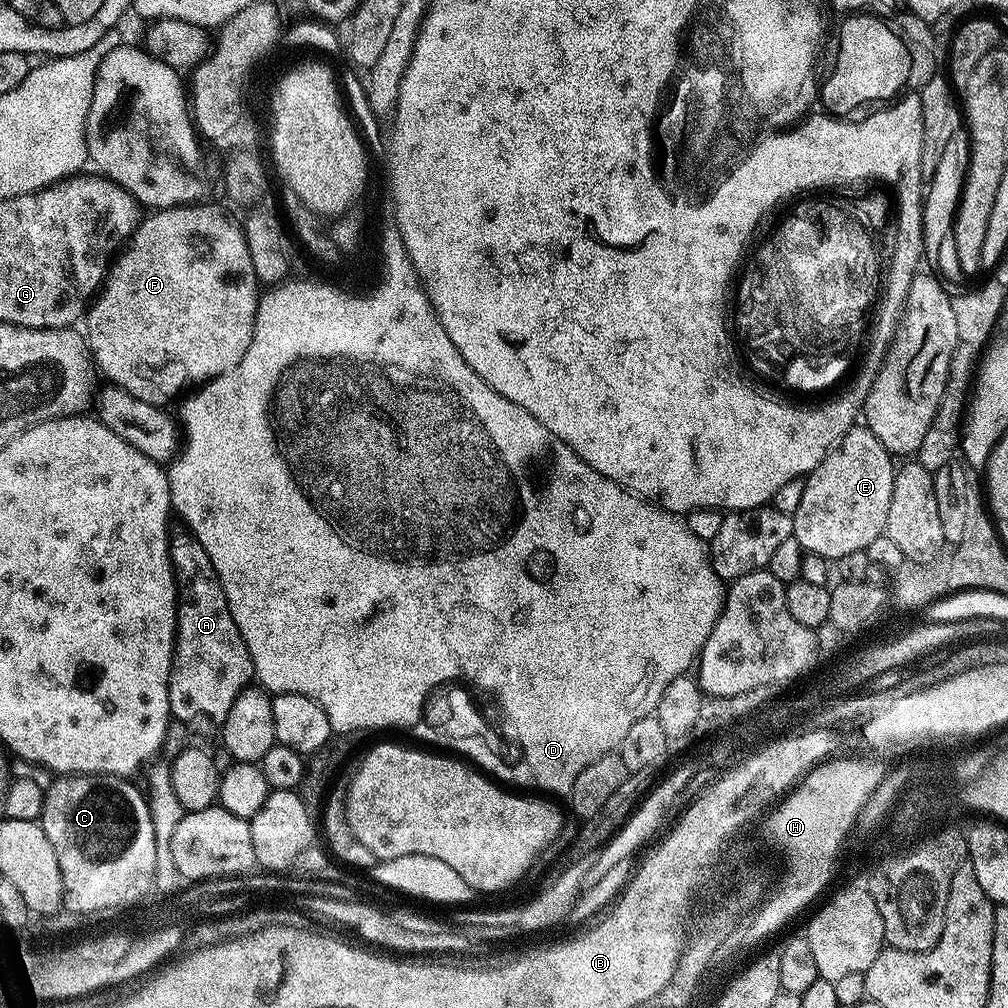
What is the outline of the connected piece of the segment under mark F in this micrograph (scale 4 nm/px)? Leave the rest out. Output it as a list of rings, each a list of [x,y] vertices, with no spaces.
[[[181,206],[179,208],[162,208],[153,211],[151,214],[145,215],[141,219],[140,224],[136,227],[136,231],[132,233],[132,241],[127,244],[125,250],[119,258],[111,265],[110,271],[102,285],[102,291],[91,301],[90,307],[86,312],[86,321],[88,320],[88,332],[86,331],[86,343],[90,349],[90,355],[94,361],[95,367],[108,375],[107,379],[116,383],[119,388],[125,388],[130,394],[134,394],[134,398],[142,398],[142,402],[150,402],[151,404],[159,404],[161,406],[167,405],[167,400],[172,400],[180,392],[180,387],[183,386],[187,380],[200,380],[199,382],[207,381],[214,376],[222,376],[224,373],[229,372],[234,366],[238,366],[238,362],[242,362],[242,358],[246,354],[246,350],[252,341],[254,334],[254,326],[256,325],[256,305],[258,303],[258,281],[254,274],[254,266],[250,262],[250,250],[246,246],[246,238],[244,237],[244,229],[239,223],[236,224],[232,220],[227,220],[224,216],[219,216],[216,212],[211,212],[210,209],[204,208],[205,206]]]

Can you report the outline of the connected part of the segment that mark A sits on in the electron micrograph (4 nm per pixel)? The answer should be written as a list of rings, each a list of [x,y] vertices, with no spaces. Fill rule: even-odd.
[[[190,534],[173,535],[168,549],[176,571],[178,611],[176,614],[176,652],[168,679],[170,716],[181,720],[192,732],[223,729],[226,714],[240,693],[253,683],[252,655],[230,614],[222,582],[202,546]]]

